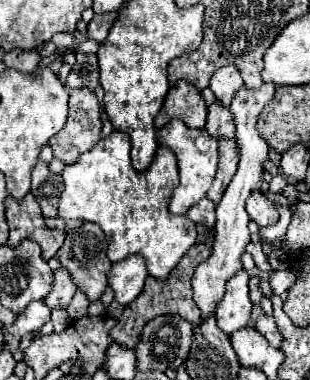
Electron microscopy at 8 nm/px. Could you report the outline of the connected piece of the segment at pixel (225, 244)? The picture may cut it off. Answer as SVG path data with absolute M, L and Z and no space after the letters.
M262 84L260 88L248 88L242 86L232 104L230 110L234 112L234 120L236 120L236 142L240 146L240 164L238 164L238 172L234 174L232 182L228 184L218 208L216 208L216 234L214 234L214 246L212 246L212 254L208 260L204 260L202 264L198 264L194 276L192 276L192 288L194 288L194 302L202 314L200 322L208 320L210 316L214 316L222 294L224 294L224 284L234 276L234 272L242 270L242 254L246 250L246 246L250 244L250 232L248 232L248 222L250 216L244 208L246 198L258 188L262 172L264 172L264 162L268 160L268 152L270 146L268 142L260 136L256 124L260 120L262 108L268 106L274 98L276 86L274 84Z

